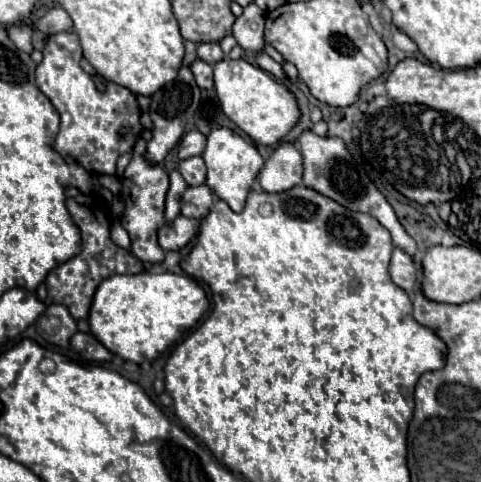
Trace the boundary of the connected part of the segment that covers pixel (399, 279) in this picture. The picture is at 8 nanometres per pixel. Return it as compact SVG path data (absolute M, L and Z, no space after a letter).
M393 248L391 254L391 264L389 264L389 272L393 282L403 288L405 292L411 292L417 284L417 270L413 264L413 258L407 252L401 252L401 248Z

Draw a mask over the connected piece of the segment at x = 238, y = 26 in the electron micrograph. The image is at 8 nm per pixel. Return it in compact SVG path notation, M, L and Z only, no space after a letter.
M249 4L233 24L233 36L237 44L251 54L263 52L263 46L265 46L263 24L265 24L263 10L257 4Z

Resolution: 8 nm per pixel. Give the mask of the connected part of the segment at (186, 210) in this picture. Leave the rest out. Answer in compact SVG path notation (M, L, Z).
M207 184L189 186L181 198L181 214L187 218L203 218L213 206L213 192Z

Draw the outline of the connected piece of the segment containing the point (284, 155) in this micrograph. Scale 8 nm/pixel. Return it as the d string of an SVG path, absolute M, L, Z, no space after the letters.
M281 142L259 172L259 184L265 192L283 192L301 184L303 160L291 142Z

